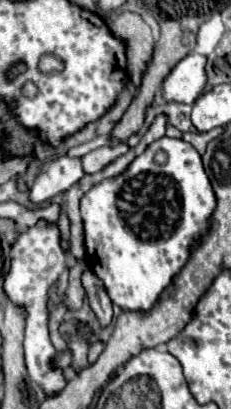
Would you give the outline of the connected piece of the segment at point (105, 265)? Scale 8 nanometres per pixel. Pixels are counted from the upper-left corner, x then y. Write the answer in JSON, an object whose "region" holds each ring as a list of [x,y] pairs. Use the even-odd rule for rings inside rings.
{"region":[[[161,137],[147,147],[145,153],[135,157],[131,165],[117,177],[105,179],[91,187],[81,199],[81,217],[85,225],[85,249],[91,271],[103,281],[109,299],[121,309],[147,311],[151,309],[161,291],[179,273],[189,259],[189,247],[207,231],[209,217],[215,209],[215,195],[209,177],[203,169],[201,155],[191,143],[183,139]],[[157,149],[167,153],[167,165],[157,165],[153,155]]]}

